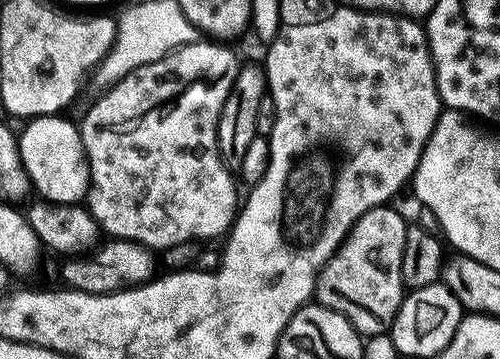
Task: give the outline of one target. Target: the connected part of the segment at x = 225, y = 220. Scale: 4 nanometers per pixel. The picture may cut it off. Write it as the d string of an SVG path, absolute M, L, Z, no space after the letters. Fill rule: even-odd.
M199 39L190 45L182 45L178 49L173 49L168 55L164 55L144 67L136 67L128 75L124 75L109 86L105 90L106 94L83 115L82 121L80 120L80 128L84 151L86 152L86 162L90 164L90 190L85 195L84 205L90 216L94 218L99 230L107 238L120 241L137 241L139 245L145 245L151 251L161 251L185 241L205 243L209 237L220 236L219 238L221 238L233 225L236 210L240 205L240 197L234 194L234 185L230 182L231 172L223 165L222 157L218 154L218 120L230 90L236 83L240 60L238 61L237 55L226 45L229 44L215 43L210 39ZM122 129L126 129L128 136L135 137L134 149L110 149L110 137L120 136Z

